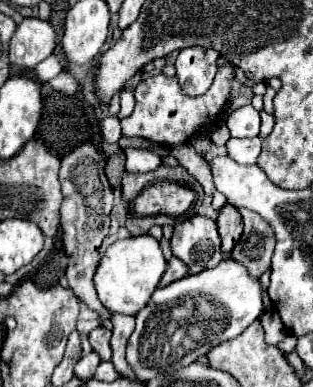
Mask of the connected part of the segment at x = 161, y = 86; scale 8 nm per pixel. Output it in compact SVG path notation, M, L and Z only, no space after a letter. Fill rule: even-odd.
M224 65L218 69L216 79L214 79L212 87L208 89L208 93L204 93L200 97L188 97L182 93L176 77L166 77L164 73L150 75L146 79L142 79L138 83L138 87L134 89L136 107L134 107L132 115L122 121L122 133L128 137L144 137L144 139L164 143L170 147L184 143L196 131L208 127L212 121L218 119L224 105L228 103L232 79L234 79L234 67ZM200 125L204 125L204 127L200 127Z

